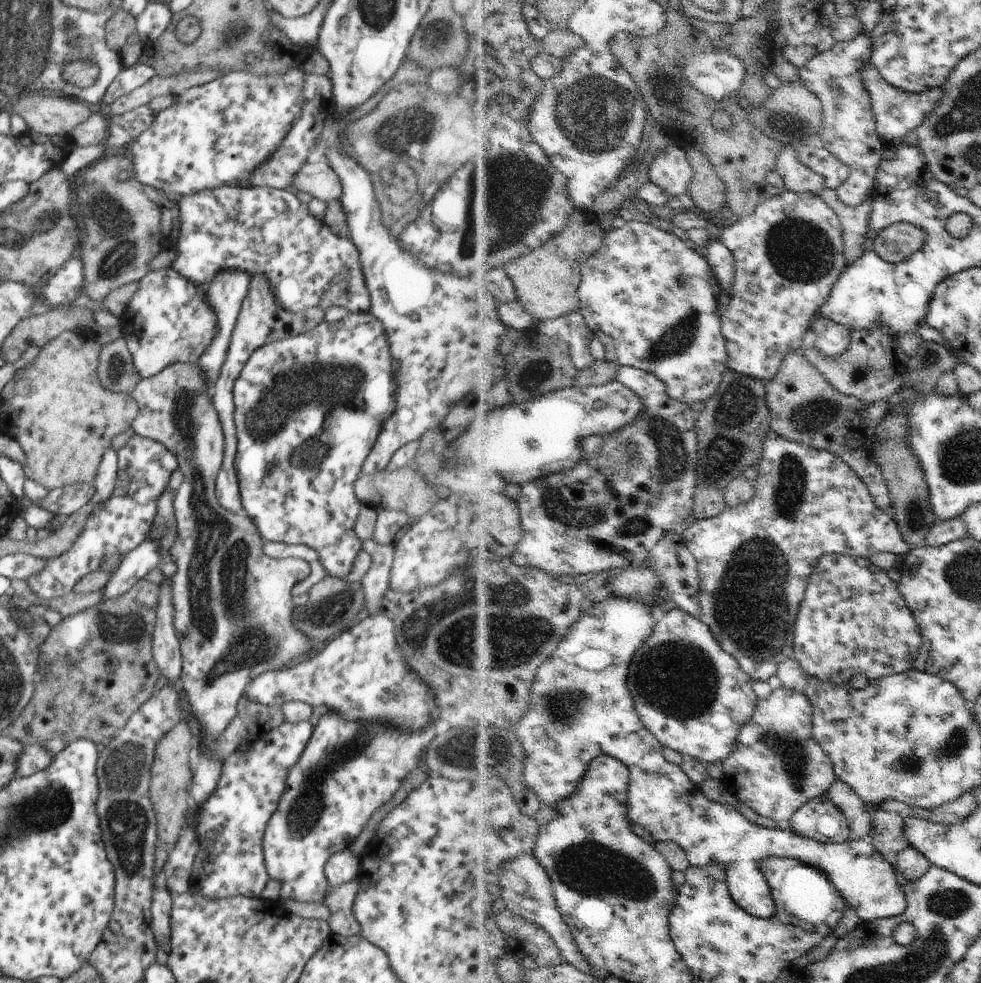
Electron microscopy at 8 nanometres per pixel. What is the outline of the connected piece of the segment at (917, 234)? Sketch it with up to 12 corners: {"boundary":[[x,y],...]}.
{"boundary":[[894,223],[875,249],[899,263],[918,252],[926,235],[914,223]]}

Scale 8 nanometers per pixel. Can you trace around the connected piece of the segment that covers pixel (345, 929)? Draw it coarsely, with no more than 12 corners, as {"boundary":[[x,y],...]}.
{"boundary":[[357,878],[329,886],[332,934],[349,937],[361,931],[353,913],[360,890]]}

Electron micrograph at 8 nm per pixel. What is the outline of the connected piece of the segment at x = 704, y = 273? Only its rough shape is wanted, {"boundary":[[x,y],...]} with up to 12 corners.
{"boundary":[[637,218],[588,261],[606,358],[707,402],[731,356],[715,266]]}

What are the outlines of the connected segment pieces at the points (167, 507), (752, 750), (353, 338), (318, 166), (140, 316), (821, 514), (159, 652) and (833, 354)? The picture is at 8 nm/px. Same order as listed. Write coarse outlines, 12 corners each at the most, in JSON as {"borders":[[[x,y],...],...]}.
{"borders":[[[162,491],[148,534],[168,560],[177,537],[172,494]],[[776,685],[725,788],[788,826],[839,779],[806,691]],[[370,311],[256,349],[234,466],[265,541],[332,577],[396,406]],[[324,162],[304,164],[292,192],[309,192],[329,203],[340,200],[341,180]],[[151,270],[121,314],[142,378],[217,333],[206,286]],[[767,438],[754,500],[687,530],[755,682],[828,553],[917,548],[832,451]],[[172,579],[161,582],[153,626],[153,659],[166,685],[181,675],[173,625]],[[831,318],[813,330],[824,358],[834,360],[852,346],[852,330]]]}

